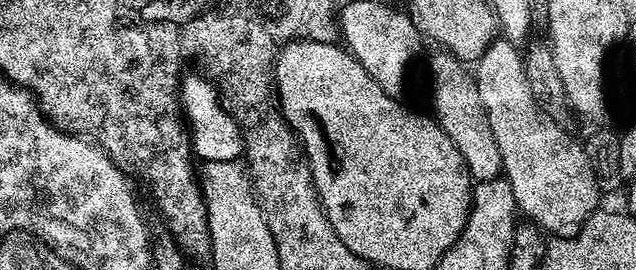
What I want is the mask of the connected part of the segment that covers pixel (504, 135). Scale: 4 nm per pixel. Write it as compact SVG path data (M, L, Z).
M497 39L477 58L475 80L479 99L483 99L495 143L499 143L503 176L511 183L518 210L546 234L570 237L592 213L598 212L595 171L587 163L584 144L576 141L564 124L554 121L532 94L525 74L525 58L522 50L517 49L514 42Z

